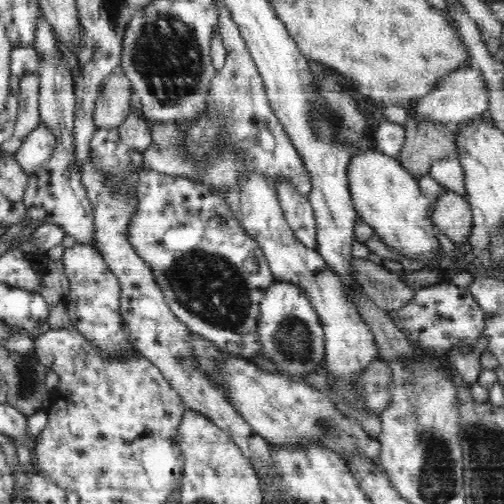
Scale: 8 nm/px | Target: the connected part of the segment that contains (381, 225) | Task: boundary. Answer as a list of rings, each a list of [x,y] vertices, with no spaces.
[[[358,148],[349,159],[348,189],[358,218],[375,230],[381,240],[406,258],[418,260],[429,268],[429,255],[442,250],[434,235],[429,215],[432,200],[422,194],[419,182],[400,164],[398,158],[377,149]]]

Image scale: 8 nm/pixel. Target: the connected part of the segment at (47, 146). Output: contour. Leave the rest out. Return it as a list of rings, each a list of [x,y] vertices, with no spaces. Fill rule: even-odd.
[[[41,123],[24,139],[14,157],[24,171],[30,174],[52,156],[57,144],[55,133],[47,124]]]

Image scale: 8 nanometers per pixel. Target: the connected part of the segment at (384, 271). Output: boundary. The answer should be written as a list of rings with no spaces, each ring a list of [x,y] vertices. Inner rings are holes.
[[[354,258],[354,277],[358,286],[378,308],[390,313],[412,302],[417,290],[404,283],[398,274],[368,259]]]

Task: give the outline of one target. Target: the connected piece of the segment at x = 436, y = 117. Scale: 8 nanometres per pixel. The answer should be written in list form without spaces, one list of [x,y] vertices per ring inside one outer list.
[[[470,64],[466,65],[466,68],[460,68],[444,76],[432,92],[424,97],[418,97],[406,106],[408,106],[408,112],[414,112],[419,119],[455,125],[467,121],[468,118],[486,114],[490,107],[490,95],[488,95],[487,83],[482,72]]]

